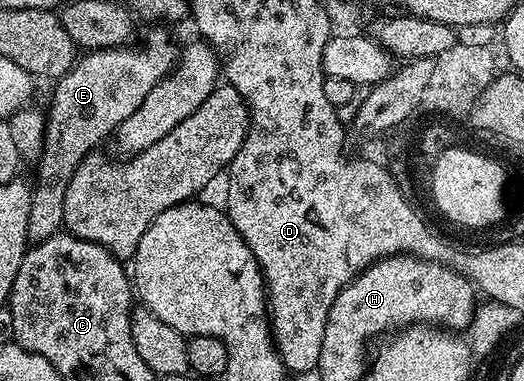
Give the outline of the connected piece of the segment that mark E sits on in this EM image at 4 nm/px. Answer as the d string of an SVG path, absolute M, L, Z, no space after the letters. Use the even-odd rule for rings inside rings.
M151 29L143 47L124 45L106 47L104 51L86 52L69 73L65 73L54 84L51 108L45 111L43 129L43 152L39 155L35 171L35 183L31 192L29 209L28 244L34 245L64 230L65 189L87 155L96 150L102 139L110 140L115 130L131 116L149 97L155 85L175 67L181 54L171 40L170 30Z

